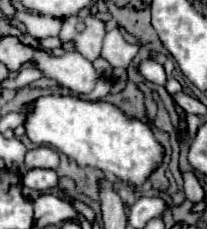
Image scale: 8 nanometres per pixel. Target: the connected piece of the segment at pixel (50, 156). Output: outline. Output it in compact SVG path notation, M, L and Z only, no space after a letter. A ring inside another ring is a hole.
M37 146L35 150L29 150L25 156L27 168L57 168L59 166L59 154L57 150L49 146Z

